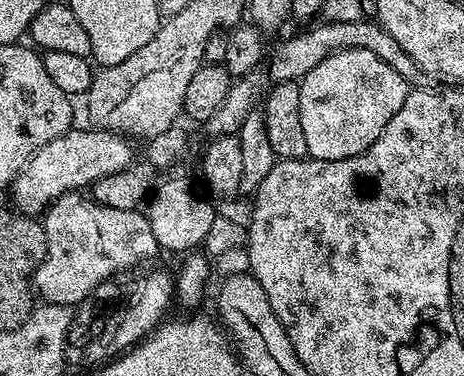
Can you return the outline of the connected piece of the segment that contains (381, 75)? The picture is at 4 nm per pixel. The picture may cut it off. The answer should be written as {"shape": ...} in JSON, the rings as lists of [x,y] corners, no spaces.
{"shape":[[[340,50],[327,56],[319,68],[311,68],[311,72],[307,72],[300,84],[299,116],[303,123],[303,136],[307,139],[307,155],[319,160],[343,160],[375,144],[383,128],[387,128],[391,116],[403,108],[403,100],[407,100],[411,89],[410,83],[399,76],[391,64],[383,64],[379,56],[362,50]]]}

